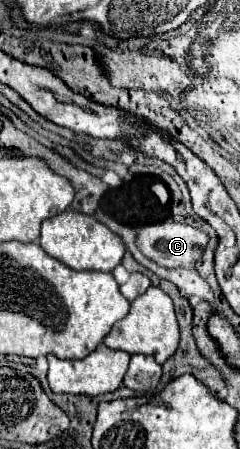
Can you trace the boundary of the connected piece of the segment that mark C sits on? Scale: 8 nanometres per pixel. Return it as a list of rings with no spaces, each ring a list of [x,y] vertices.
[[[171,218],[141,226],[137,232],[137,248],[165,268],[191,268],[207,242],[205,232],[189,224],[171,222]]]

